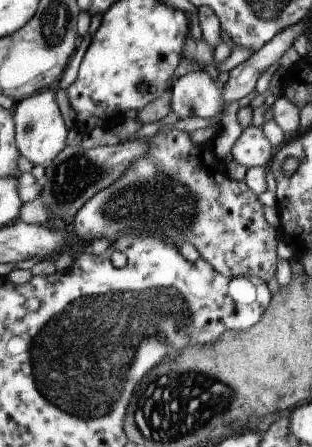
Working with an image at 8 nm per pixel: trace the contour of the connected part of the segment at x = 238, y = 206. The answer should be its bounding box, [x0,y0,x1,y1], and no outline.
[73,128,281,282]

